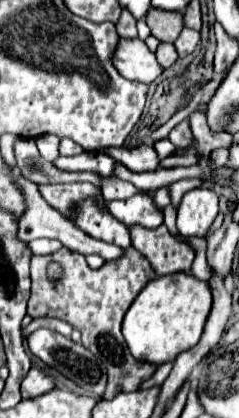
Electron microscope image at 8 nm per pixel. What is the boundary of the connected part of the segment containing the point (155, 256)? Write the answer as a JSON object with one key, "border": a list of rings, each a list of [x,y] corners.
{"border":[[[165,226],[161,228],[131,228],[133,248],[141,252],[151,264],[157,274],[175,274],[175,272],[189,272],[195,252],[191,246],[177,242]]]}

